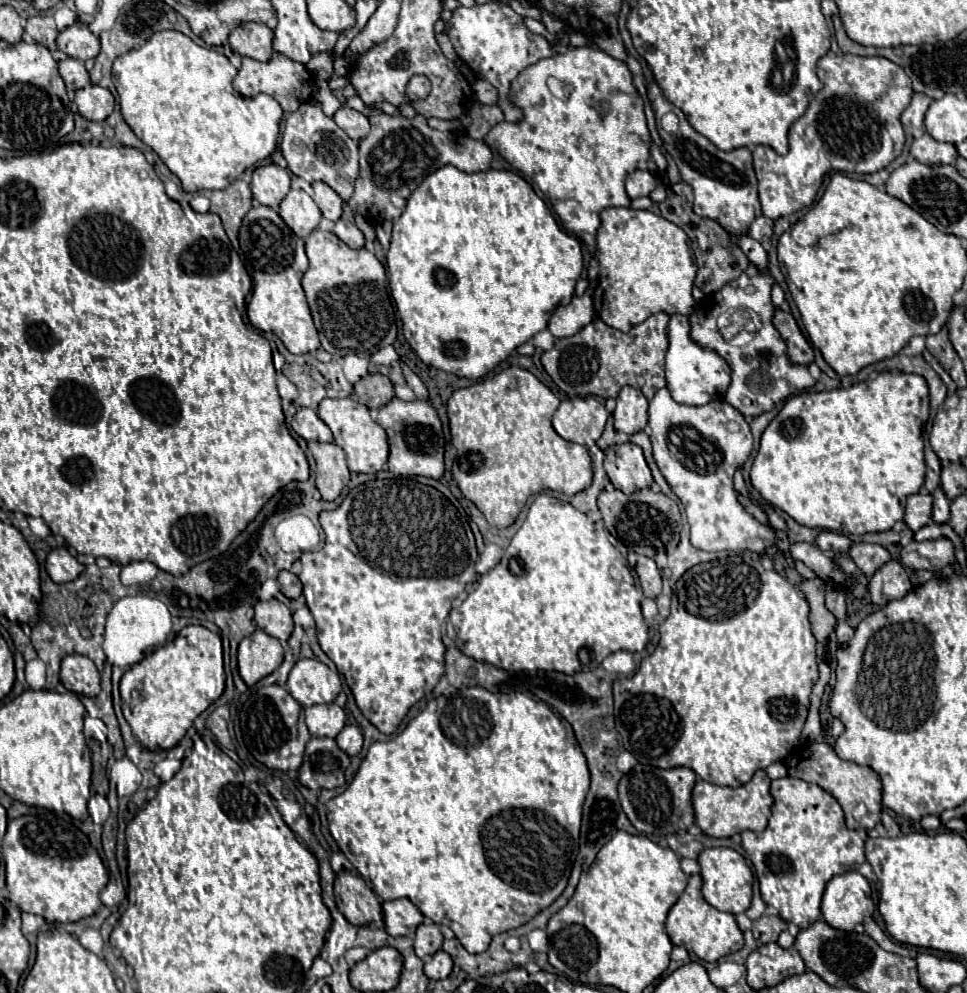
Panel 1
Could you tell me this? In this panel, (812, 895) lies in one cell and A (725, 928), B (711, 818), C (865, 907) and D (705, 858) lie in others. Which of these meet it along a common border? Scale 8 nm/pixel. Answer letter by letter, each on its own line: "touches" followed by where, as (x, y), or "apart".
A: apart
B: touches (769, 816)
C: touches (826, 885)
D: touches (749, 863)

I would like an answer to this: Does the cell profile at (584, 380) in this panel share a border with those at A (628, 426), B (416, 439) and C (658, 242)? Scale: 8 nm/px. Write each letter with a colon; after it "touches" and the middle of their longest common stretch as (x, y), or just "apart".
A: touches (636, 388)
B: apart
C: touches (635, 326)

